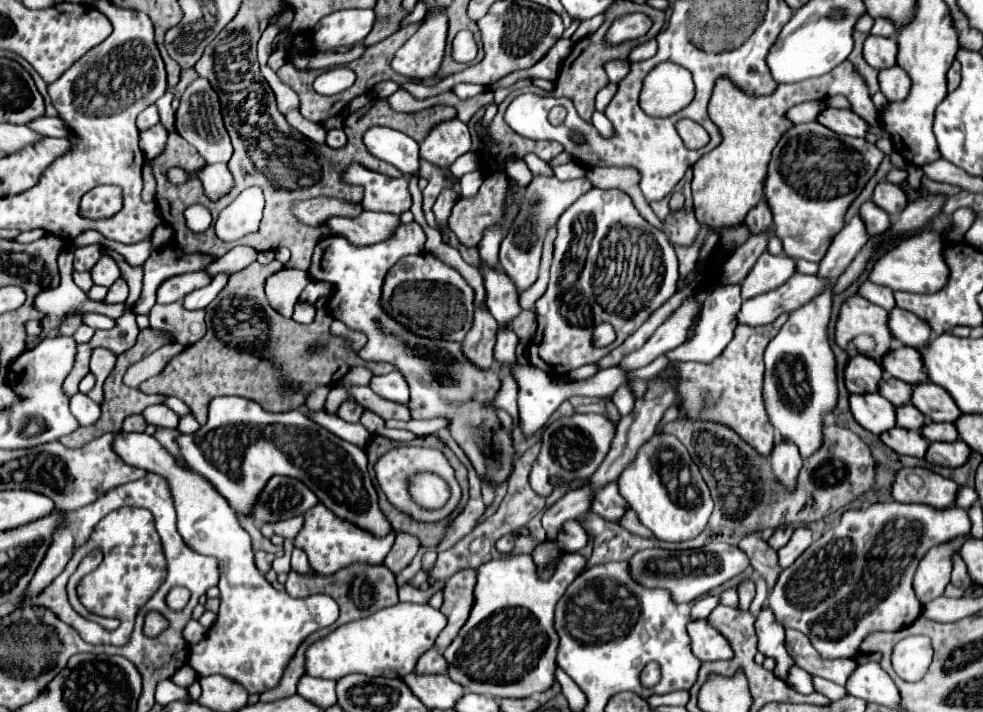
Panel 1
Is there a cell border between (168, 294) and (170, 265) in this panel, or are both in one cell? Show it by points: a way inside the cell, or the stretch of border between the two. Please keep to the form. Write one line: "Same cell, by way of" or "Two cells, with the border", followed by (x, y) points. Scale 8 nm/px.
Two cells, with the border (156, 302), (157, 292), (162, 287), (163, 282), (170, 280), (173, 276), (180, 276), (189, 272), (206, 271)

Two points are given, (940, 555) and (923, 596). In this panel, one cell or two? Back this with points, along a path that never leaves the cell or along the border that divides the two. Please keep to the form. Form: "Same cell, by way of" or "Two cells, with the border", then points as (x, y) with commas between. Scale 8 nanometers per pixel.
Same cell, by way of (933, 564), (923, 588)

